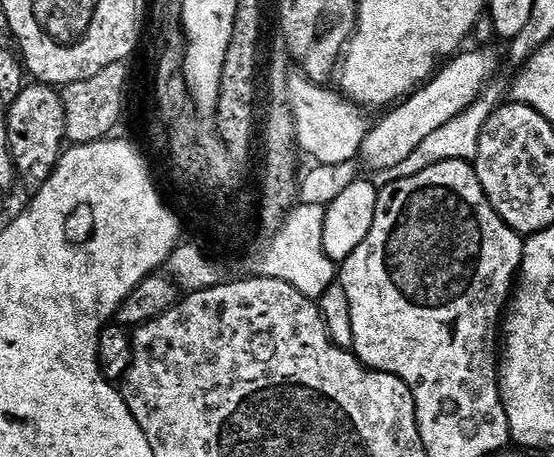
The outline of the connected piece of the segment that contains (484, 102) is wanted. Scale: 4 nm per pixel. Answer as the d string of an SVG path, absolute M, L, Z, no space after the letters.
M494 80L485 87L480 98L466 112L459 113L458 116L450 120L449 123L444 124L441 128L431 136L426 136L419 144L418 148L414 150L406 158L402 160L401 164L395 165L394 168L388 170L377 171L373 175L372 183L378 190L382 187L388 186L390 183L396 182L398 179L406 179L412 175L416 175L420 171L424 171L428 167L432 167L436 163L445 162L448 159L462 159L464 161L475 161L477 156L478 140L481 138L482 128L485 127L486 120L490 118L496 108L501 105L501 96L506 92L506 88Z

